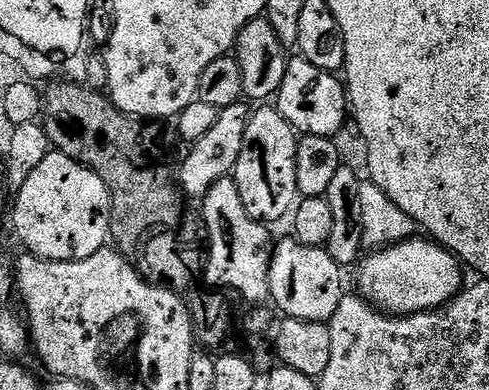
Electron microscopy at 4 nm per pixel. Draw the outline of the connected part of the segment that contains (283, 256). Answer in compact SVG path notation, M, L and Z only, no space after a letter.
M288 237L275 244L270 261L270 299L277 303L290 319L305 319L327 323L334 317L334 309L338 309L338 301L346 293L344 287L345 272L330 257L323 247L311 247Z

